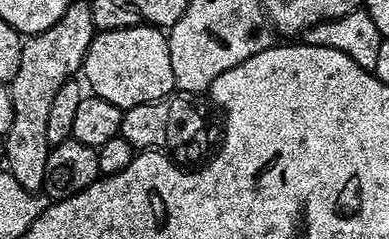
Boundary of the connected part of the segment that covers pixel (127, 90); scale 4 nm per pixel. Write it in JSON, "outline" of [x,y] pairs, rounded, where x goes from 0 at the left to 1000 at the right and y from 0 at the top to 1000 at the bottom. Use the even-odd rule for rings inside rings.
{"outline":[[[365,92],[283,134],[249,134],[219,230],[216,347],[242,402],[314,460],[414,418],[447,381],[434,155],[416,121]]]}

